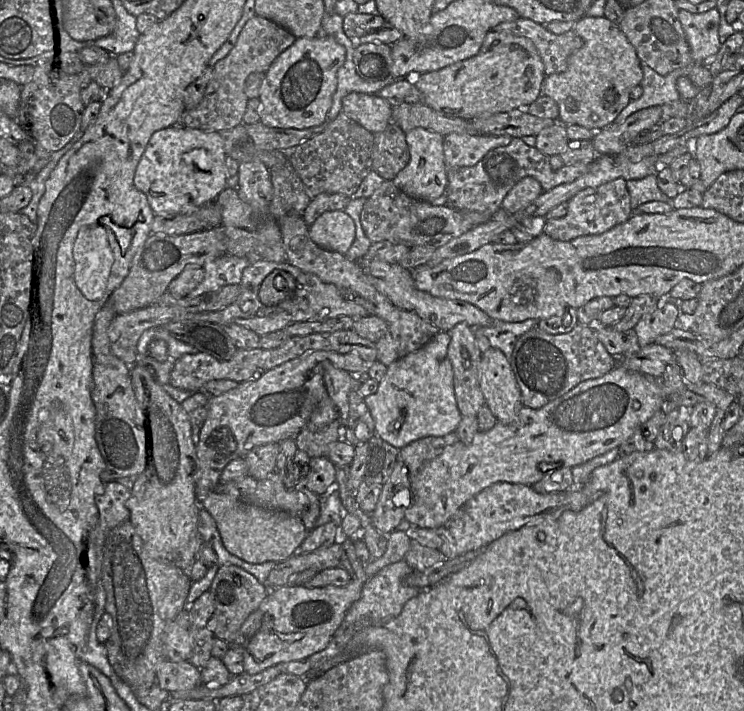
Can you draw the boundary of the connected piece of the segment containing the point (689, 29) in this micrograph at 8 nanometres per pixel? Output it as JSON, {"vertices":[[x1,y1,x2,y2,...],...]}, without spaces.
{"vertices":[[714,8,701,14,679,10,679,20,695,63,708,63,721,48,720,13]]}

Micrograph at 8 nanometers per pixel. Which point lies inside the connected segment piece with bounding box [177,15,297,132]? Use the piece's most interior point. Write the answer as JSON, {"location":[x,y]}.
{"location":[261,41]}

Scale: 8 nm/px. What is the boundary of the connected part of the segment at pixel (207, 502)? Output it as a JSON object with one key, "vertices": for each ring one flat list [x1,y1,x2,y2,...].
{"vertices":[[314,350,267,370,255,378,241,382,229,391,211,395,209,399,206,418,196,444,199,468,195,494,199,505,213,517,225,549,248,563,285,561,298,552,309,531,305,528,300,516,263,508,247,502,236,494,217,491,221,484,222,470,231,460,244,457,253,447,272,442,280,443,286,438,294,438,305,427,314,408,325,395,328,395,323,373,326,361,337,368,346,370,352,376,362,371,366,364,357,353,341,354,334,351]]}

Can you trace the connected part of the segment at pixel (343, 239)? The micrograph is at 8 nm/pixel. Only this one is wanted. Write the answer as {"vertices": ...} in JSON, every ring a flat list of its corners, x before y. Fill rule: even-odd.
{"vertices":[[327,210,309,226,309,236,313,242,343,255,353,244,355,232,355,223,344,210]]}

